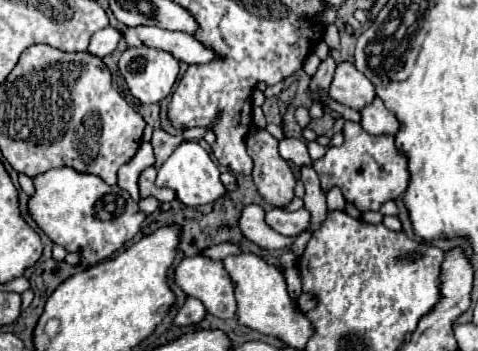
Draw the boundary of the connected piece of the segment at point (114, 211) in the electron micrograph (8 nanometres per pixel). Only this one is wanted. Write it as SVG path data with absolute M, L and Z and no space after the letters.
M70 166L52 168L34 176L34 194L28 200L28 214L40 230L68 252L80 250L80 264L92 266L120 250L140 230L146 214L118 186L108 186L94 174L78 172Z

